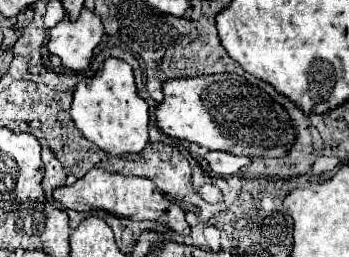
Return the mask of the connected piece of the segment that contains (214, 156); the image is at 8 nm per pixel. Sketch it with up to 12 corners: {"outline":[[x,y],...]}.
{"outline":[[208,151],[204,159],[216,175],[234,175],[250,165],[248,157]]}

